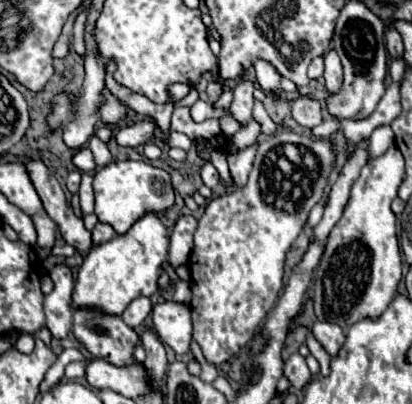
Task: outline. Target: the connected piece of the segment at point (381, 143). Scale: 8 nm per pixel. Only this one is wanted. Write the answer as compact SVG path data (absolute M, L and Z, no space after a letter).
M383 124L383 126L375 128L371 138L369 138L369 156L371 158L379 156L389 146L393 146L393 130L391 130L389 124Z

